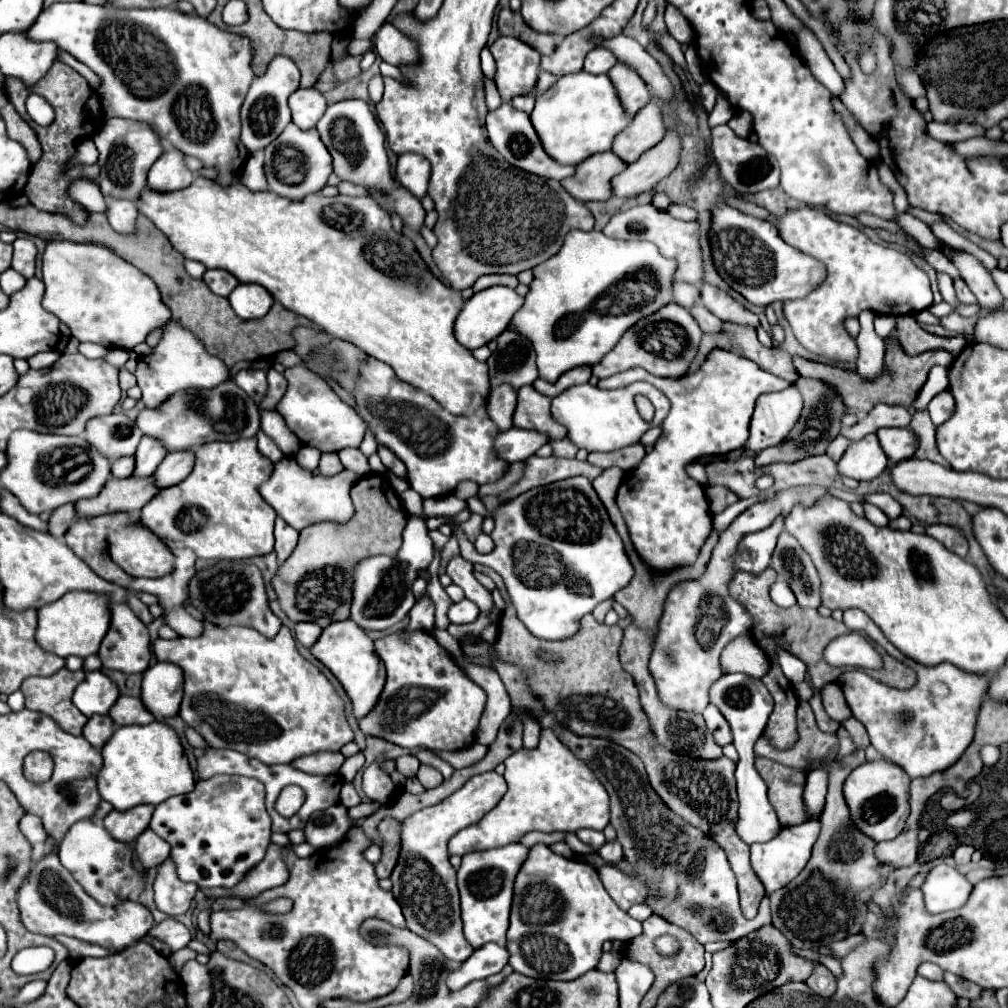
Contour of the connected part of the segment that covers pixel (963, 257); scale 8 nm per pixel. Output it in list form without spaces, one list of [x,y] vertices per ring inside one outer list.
[[[958,252],[952,256],[952,264],[960,270],[962,280],[968,284],[968,288],[978,298],[978,304],[986,310],[998,310],[1002,308],[1002,294],[996,288],[996,282],[992,280],[990,272],[968,252]]]

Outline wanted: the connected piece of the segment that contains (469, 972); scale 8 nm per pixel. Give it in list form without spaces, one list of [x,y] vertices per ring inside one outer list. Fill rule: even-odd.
[[[486,944],[478,950],[474,950],[474,954],[458,968],[454,970],[446,984],[450,990],[460,990],[466,984],[470,984],[472,980],[478,978],[488,978],[496,972],[500,972],[504,966],[508,964],[508,950],[496,944]]]

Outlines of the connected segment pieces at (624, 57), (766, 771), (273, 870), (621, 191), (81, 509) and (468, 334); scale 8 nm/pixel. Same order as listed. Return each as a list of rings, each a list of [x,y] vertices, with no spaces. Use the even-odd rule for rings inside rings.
[[[618,34],[614,38],[594,38],[596,48],[606,48],[610,50],[618,62],[630,66],[634,72],[638,72],[642,76],[642,80],[652,88],[652,92],[662,98],[662,100],[670,100],[672,98],[672,86],[668,82],[668,78],[664,76],[660,64],[632,38]]]
[[[756,758],[756,770],[768,786],[768,800],[778,814],[782,827],[794,826],[806,820],[802,810],[802,788],[806,774],[794,772],[768,758]]]
[[[270,844],[266,858],[250,870],[250,876],[242,878],[242,882],[234,890],[202,890],[210,898],[222,898],[222,896],[236,896],[236,898],[252,898],[258,896],[264,890],[276,888],[288,880],[288,870],[280,854],[280,846]]]
[[[676,132],[664,136],[654,148],[646,150],[638,162],[630,164],[622,174],[612,178],[612,192],[618,198],[632,198],[642,192],[650,192],[656,182],[666,178],[678,164],[680,140]]]
[[[110,478],[102,492],[88,500],[78,500],[76,510],[78,518],[94,518],[102,514],[128,512],[138,514],[140,508],[158,494],[154,478]]]
[[[492,286],[486,288],[478,294],[474,294],[462,308],[462,312],[458,314],[456,322],[454,322],[454,336],[456,340],[468,348],[480,348],[486,346],[492,338],[498,338],[498,334],[502,334],[510,322],[510,318],[514,316],[514,312],[522,306],[522,296],[518,296],[512,288],[506,286]]]

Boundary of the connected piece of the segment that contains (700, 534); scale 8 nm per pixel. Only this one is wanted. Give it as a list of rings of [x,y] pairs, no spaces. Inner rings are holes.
[[[712,350],[700,370],[692,376],[676,380],[656,378],[644,368],[630,368],[598,382],[602,390],[624,388],[628,382],[644,380],[654,384],[670,402],[670,414],[662,424],[662,436],[654,450],[630,470],[618,488],[618,508],[626,518],[630,540],[638,556],[650,570],[670,570],[670,566],[690,566],[698,558],[702,542],[710,536],[712,516],[708,514],[708,500],[704,488],[686,474],[686,464],[704,456],[722,456],[742,448],[748,438],[750,416],[758,396],[764,392],[778,392],[790,386],[784,378],[764,372],[748,358],[724,350]],[[642,472],[642,474],[636,474]]]

